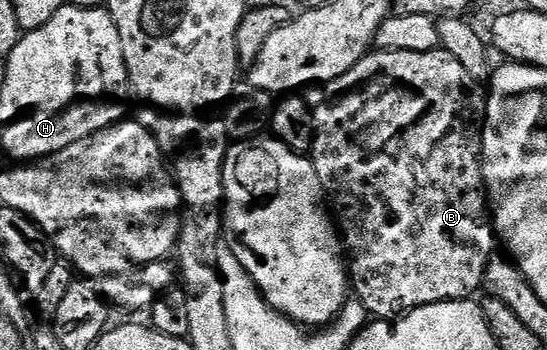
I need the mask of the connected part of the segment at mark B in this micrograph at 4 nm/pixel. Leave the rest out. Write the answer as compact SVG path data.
M440 47L433 51L372 51L366 57L362 57L352 69L345 71L345 75L341 75L335 81L326 82L325 89L327 89L327 98L319 106L316 104L313 109L315 114L315 134L313 135L309 160L317 171L317 179L321 183L326 200L329 202L329 209L333 214L333 220L338 232L341 234L342 244L349 254L349 285L354 296L355 293L359 296L360 302L358 301L358 304L364 314L381 321L394 321L402 317L403 314L410 313L411 310L420 309L426 305L441 303L442 301L466 301L474 298L476 296L475 292L482 287L483 281L485 282L487 264L491 262L492 256L497 249L497 234L493 228L492 218L489 216L489 198L483 184L483 118L487 116L487 93L484 86L475 81L473 75L469 75L469 71L465 71L465 67L461 67L461 63L457 63L457 59L453 59L453 55L449 55L449 51L445 51Z

